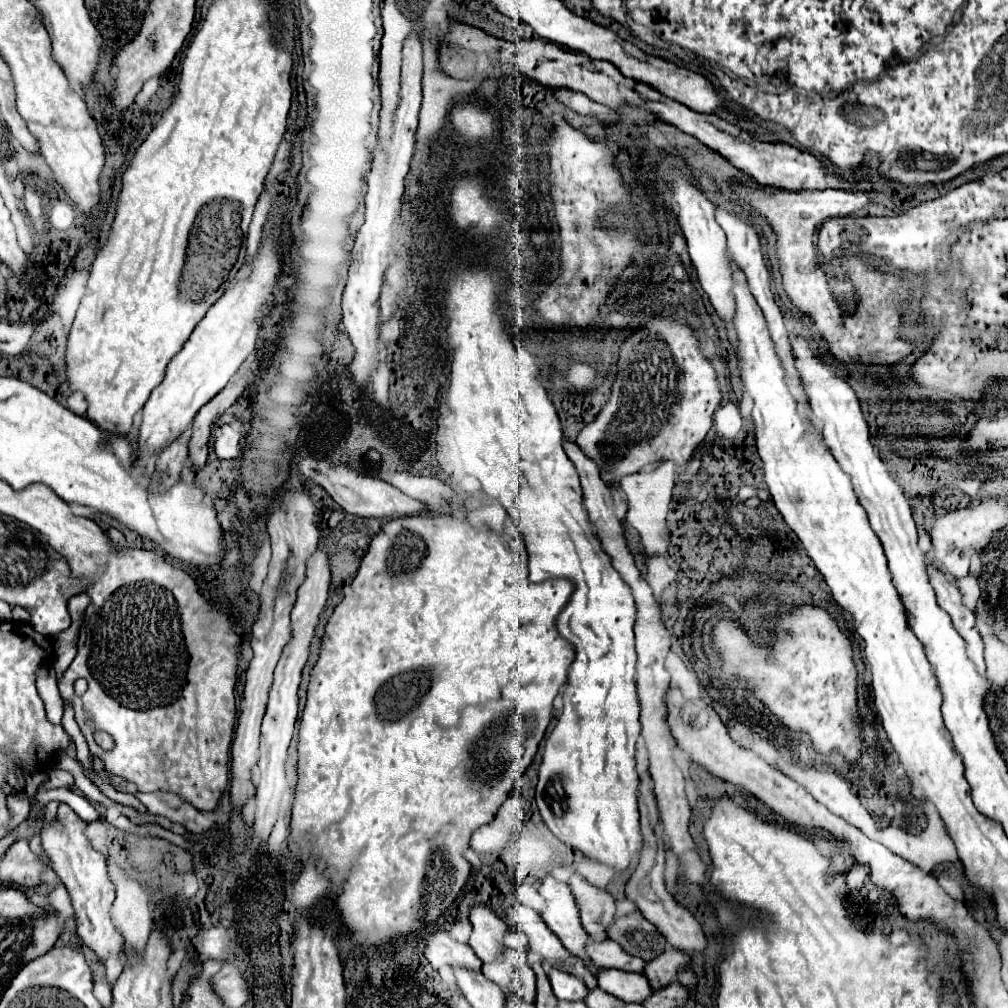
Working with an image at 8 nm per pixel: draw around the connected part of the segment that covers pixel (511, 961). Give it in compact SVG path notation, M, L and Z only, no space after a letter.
M505 946L497 960L483 964L481 972L503 990L523 996L523 1000L535 1000L535 974L527 964L525 952Z

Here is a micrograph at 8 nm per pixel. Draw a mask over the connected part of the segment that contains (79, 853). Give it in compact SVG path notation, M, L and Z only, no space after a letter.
M60 803L55 822L45 824L39 834L51 868L57 872L59 880L69 892L77 918L77 934L81 936L83 944L87 944L101 962L105 962L109 954L123 950L123 938L115 930L109 916L109 908L115 900L115 884L107 872L107 856L91 846L91 840L85 836L85 828L87 822L83 822L67 804Z

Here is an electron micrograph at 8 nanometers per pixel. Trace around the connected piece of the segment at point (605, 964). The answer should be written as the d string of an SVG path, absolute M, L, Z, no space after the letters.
M613 940L589 942L585 946L585 952L591 958L591 962L599 968L617 968L617 970L627 970L627 972L641 972L641 968L645 966L645 962L641 958L627 954Z

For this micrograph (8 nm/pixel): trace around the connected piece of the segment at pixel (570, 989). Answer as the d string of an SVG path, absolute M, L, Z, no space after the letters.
M551 968L549 972L549 982L553 986L553 992L559 1000L583 1000L585 998L585 992L589 992L589 988L583 984L581 978L569 974L569 972L563 972L563 970L557 970L557 968Z

